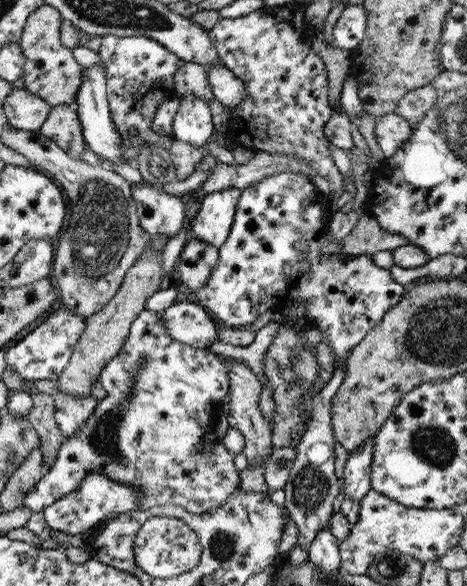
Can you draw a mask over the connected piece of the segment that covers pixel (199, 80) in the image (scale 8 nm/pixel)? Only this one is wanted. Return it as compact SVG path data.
M185 61L175 74L174 95L180 98L193 94L202 100L212 100L215 96L208 77L206 68L201 64Z

